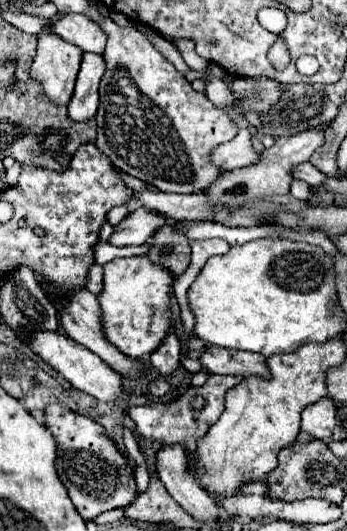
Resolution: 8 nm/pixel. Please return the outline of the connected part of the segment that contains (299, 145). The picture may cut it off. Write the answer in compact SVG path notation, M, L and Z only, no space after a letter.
M323 127L317 129L309 129L305 133L297 133L291 137L281 137L275 141L273 147L263 149L261 157L255 165L243 167L243 169L233 169L233 171L225 171L221 173L211 187L207 187L203 193L207 193L207 197L211 197L211 201L221 203L221 205L245 205L251 199L259 199L259 197L271 197L271 195L287 195L289 193L289 185L293 181L291 177L291 169L303 161L309 161L309 157L313 155L313 151L323 145Z

